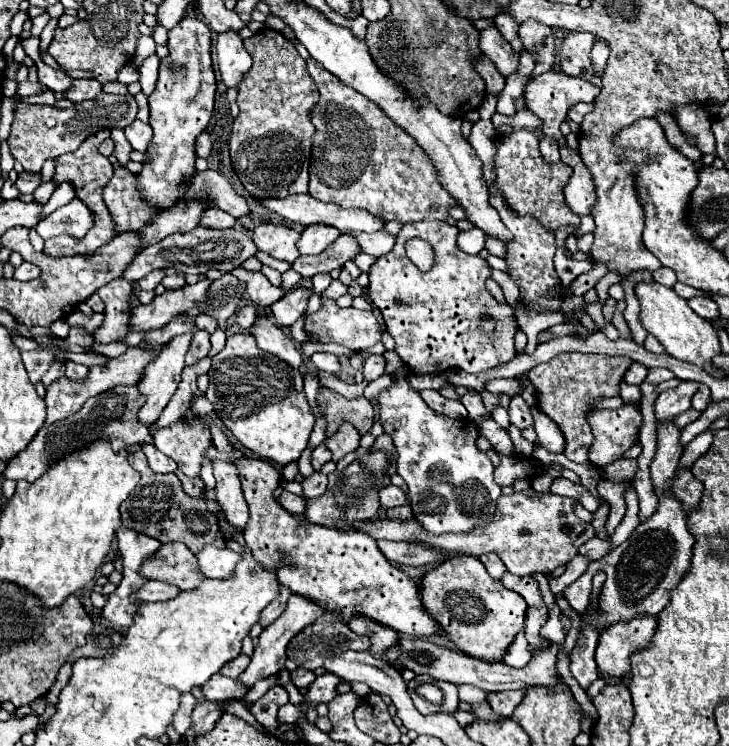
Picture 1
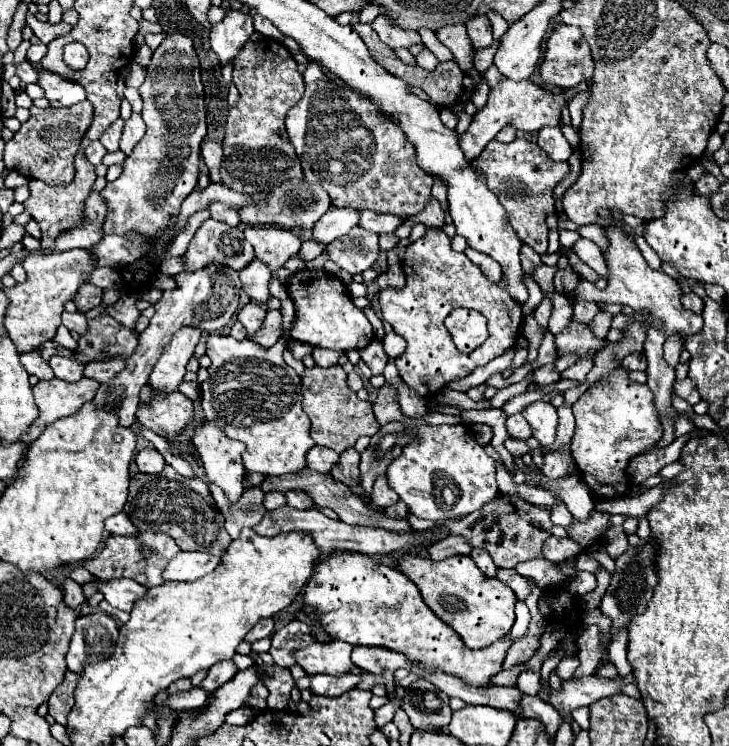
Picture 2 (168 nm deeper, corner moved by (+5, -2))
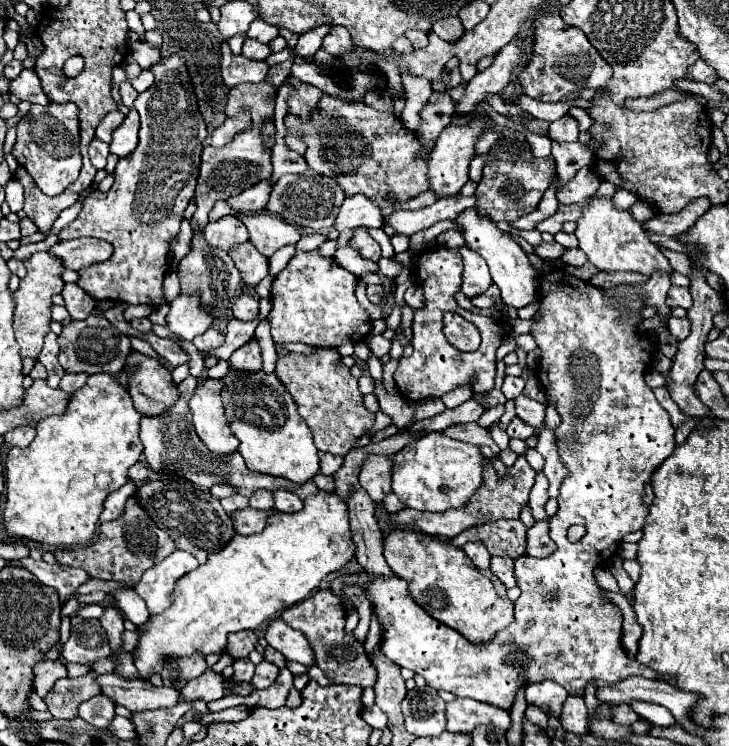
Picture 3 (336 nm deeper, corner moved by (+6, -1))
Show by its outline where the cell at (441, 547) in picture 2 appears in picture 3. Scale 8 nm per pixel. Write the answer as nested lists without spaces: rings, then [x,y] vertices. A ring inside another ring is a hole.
[[[497,520],[477,528],[469,528],[453,538],[453,546],[461,548],[467,542],[483,542],[491,556],[519,558],[525,554],[527,526],[521,520]]]

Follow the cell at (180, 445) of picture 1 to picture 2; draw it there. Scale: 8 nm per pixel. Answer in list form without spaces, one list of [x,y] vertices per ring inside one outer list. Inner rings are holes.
[[[172,393],[168,397],[152,395],[150,405],[140,407],[136,417],[144,427],[148,427],[156,435],[172,441],[192,423],[194,405],[182,393]]]

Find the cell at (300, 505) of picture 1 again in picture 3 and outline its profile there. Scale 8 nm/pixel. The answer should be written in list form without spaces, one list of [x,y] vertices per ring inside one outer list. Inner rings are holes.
[[[257,490],[249,498],[249,506],[255,510],[271,510],[273,508],[273,492],[269,490]]]

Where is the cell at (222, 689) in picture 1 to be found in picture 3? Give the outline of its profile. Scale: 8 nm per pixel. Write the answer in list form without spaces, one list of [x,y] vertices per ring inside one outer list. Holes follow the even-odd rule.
[[[103,674],[97,678],[97,682],[101,686],[101,694],[131,712],[171,708],[179,700],[179,690],[165,686],[157,688],[149,680],[123,680],[117,674]]]

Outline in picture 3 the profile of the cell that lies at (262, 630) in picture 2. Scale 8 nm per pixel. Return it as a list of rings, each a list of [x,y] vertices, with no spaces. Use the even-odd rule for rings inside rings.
[[[243,630],[237,634],[229,634],[229,642],[227,642],[225,652],[233,660],[239,660],[239,658],[245,658],[255,648],[255,644],[257,644],[257,634],[253,630]]]

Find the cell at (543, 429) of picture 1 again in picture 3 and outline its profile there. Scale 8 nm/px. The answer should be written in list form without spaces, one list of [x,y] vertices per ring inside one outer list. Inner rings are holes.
[[[523,394],[515,398],[515,412],[517,412],[517,416],[523,422],[535,426],[535,428],[543,424],[543,420],[545,420],[545,408],[547,408],[545,404],[539,404],[539,402],[523,396]]]

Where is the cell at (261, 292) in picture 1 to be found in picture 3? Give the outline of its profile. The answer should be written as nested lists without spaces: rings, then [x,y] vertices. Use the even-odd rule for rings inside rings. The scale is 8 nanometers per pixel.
[[[251,242],[233,246],[233,250],[229,250],[229,256],[233,258],[237,270],[241,272],[243,282],[249,286],[255,286],[259,280],[263,280],[269,274],[267,258],[263,254],[259,254],[259,250]]]

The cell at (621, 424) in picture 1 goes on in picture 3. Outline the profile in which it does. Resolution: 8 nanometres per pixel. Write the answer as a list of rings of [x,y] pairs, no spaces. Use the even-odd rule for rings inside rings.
[[[555,268],[541,276],[539,286],[539,310],[533,316],[535,324],[531,328],[531,336],[541,350],[537,378],[545,388],[547,402],[553,404],[561,416],[561,424],[553,432],[557,438],[561,462],[565,462],[569,474],[559,488],[559,512],[549,520],[549,536],[557,544],[557,550],[543,560],[527,556],[515,560],[515,578],[517,586],[521,588],[521,596],[515,600],[513,622],[501,630],[501,634],[495,634],[489,642],[471,644],[453,628],[437,622],[421,606],[417,606],[407,592],[405,580],[399,576],[373,578],[367,574],[351,574],[337,578],[331,586],[331,590],[347,606],[347,612],[351,612],[353,606],[343,594],[343,582],[357,582],[363,586],[367,598],[373,604],[373,612],[385,626],[381,650],[389,660],[401,668],[409,668],[415,674],[421,674],[427,684],[437,690],[447,690],[455,696],[469,696],[475,700],[487,698],[487,702],[499,708],[511,708],[521,688],[525,688],[529,682],[543,682],[545,678],[559,682],[569,694],[581,696],[585,696],[585,686],[589,682],[595,682],[595,688],[601,688],[617,684],[627,676],[657,680],[653,670],[625,656],[619,642],[623,622],[621,610],[601,594],[593,574],[595,568],[603,566],[617,552],[625,534],[643,528],[649,514],[649,506],[643,502],[645,484],[651,480],[657,466],[661,466],[661,462],[675,450],[675,428],[669,422],[669,414],[665,414],[651,388],[645,384],[645,370],[651,366],[657,350],[653,340],[637,330],[645,320],[641,316],[641,310],[645,308],[645,304],[641,304],[641,290],[633,290],[631,284],[603,290],[569,274],[565,268]],[[573,524],[587,526],[587,534],[575,544],[567,540],[567,528]]]

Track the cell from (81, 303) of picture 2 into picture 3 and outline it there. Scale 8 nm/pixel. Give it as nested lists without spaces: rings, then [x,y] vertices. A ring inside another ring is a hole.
[[[65,284],[61,296],[63,296],[65,308],[73,320],[85,320],[91,314],[91,310],[95,308],[95,300],[87,292],[83,292],[77,284]]]

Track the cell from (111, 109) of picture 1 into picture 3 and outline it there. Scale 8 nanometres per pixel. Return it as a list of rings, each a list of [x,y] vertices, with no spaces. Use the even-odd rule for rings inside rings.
[[[47,104],[31,106],[29,114],[17,124],[17,142],[13,146],[13,156],[19,166],[23,166],[35,184],[47,196],[59,196],[71,182],[77,180],[81,170],[79,152],[79,118],[75,104]]]

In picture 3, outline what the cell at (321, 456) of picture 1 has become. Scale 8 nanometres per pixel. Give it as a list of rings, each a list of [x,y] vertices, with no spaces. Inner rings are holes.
[[[319,452],[319,460],[321,460],[321,474],[335,474],[341,464],[343,464],[343,456],[333,456],[333,454],[325,454]]]

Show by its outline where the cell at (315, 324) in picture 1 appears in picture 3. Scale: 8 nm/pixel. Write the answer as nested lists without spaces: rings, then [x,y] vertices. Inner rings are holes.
[[[297,250],[271,286],[271,338],[275,342],[303,342],[317,348],[363,342],[371,334],[371,316],[355,298],[357,282],[359,278],[337,266],[335,258],[325,258],[319,250]]]

